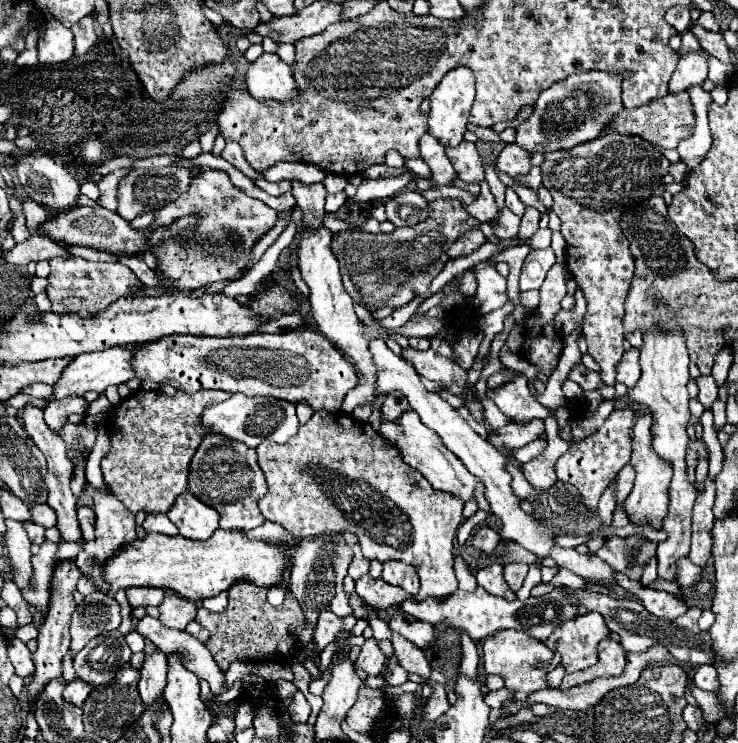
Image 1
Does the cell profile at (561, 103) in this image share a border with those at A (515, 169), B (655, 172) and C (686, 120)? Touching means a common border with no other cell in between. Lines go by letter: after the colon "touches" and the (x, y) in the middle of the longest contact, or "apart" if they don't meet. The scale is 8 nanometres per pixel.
A: touches (522, 147)
B: touches (572, 147)
C: touches (612, 117)

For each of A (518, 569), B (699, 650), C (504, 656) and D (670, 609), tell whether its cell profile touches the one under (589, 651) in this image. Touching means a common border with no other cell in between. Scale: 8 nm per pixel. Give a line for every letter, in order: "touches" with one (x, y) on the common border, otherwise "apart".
A: apart
B: touches (600, 616)
C: touches (548, 647)
D: apart

